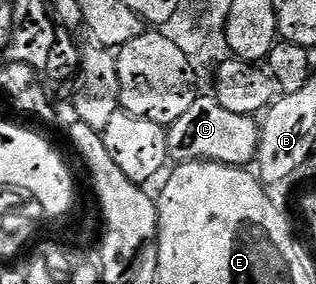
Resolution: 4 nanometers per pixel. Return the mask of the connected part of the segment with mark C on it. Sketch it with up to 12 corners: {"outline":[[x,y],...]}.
{"outline":[[198,96],[167,127],[168,157],[244,168],[261,123]]}

